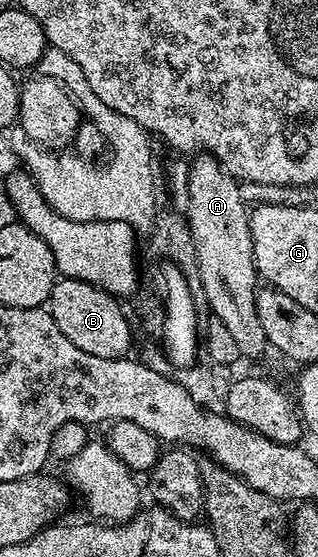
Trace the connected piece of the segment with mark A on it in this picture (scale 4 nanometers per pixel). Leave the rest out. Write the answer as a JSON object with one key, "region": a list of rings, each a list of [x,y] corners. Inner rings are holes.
{"region":[[[198,155],[190,165],[190,174],[186,177],[186,209],[184,216],[186,224],[192,231],[192,243],[196,243],[196,259],[200,271],[200,281],[204,283],[206,296],[205,308],[225,323],[229,333],[236,338],[236,347],[240,347],[242,357],[258,357],[267,352],[268,342],[264,335],[264,327],[260,327],[260,319],[256,315],[256,290],[260,285],[258,268],[254,265],[252,249],[252,229],[250,227],[250,209],[242,198],[243,186],[235,181],[233,175],[222,169],[221,163],[215,157]]]}

